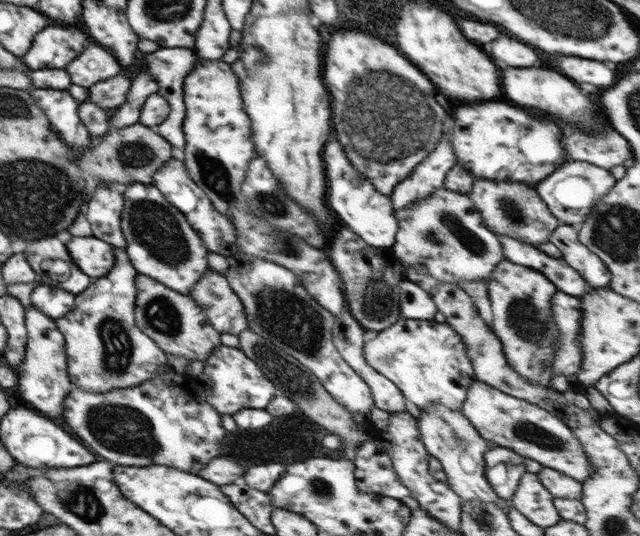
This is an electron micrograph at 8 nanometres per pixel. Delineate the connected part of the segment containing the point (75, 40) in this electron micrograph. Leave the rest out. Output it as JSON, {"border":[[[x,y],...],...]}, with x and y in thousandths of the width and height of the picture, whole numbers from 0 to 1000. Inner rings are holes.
{"border":[[[75,47],[56,63],[47,91],[33,104],[33,114],[47,129],[102,129],[138,80],[138,65],[119,50]]]}

